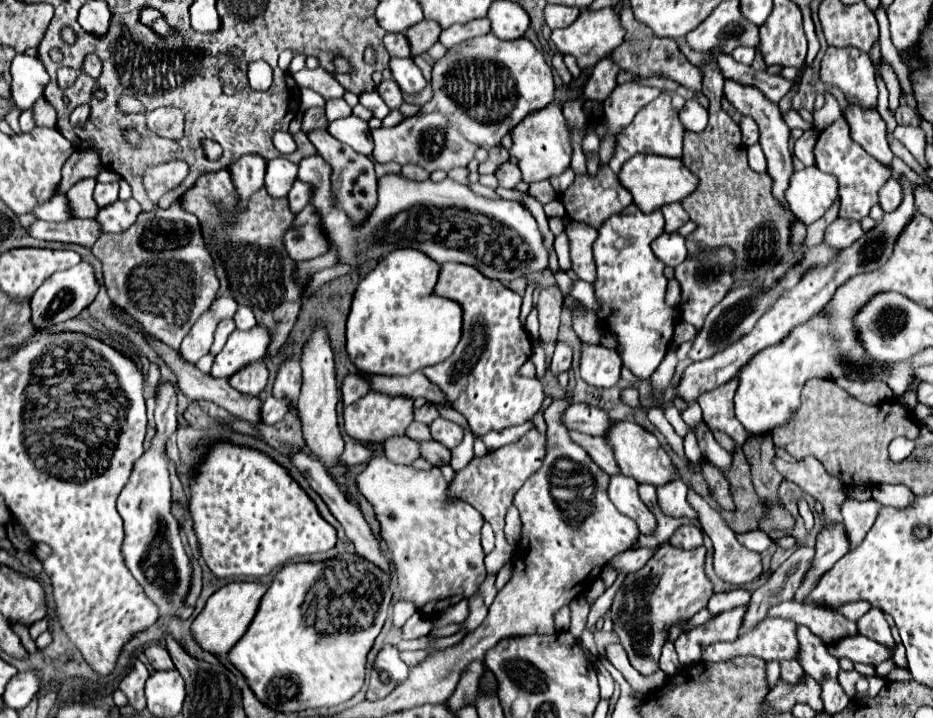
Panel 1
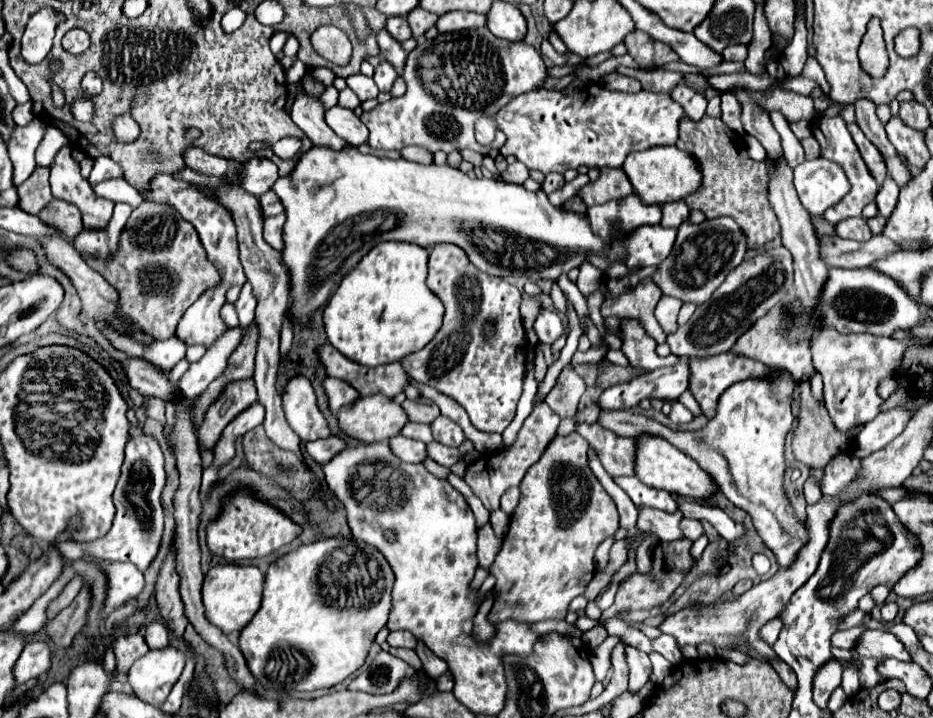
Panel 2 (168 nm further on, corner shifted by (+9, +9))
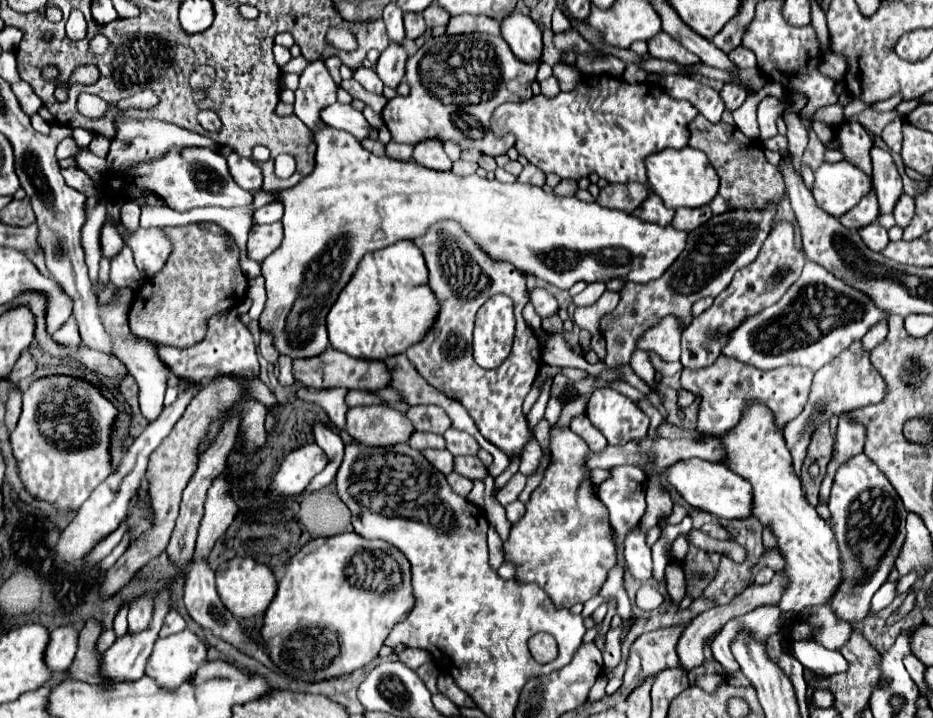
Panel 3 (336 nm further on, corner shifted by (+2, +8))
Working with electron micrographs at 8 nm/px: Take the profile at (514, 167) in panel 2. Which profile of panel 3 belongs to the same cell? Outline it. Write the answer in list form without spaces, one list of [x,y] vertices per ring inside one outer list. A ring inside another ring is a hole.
[[[527,164],[517,180],[527,182],[527,184],[535,184],[535,186],[543,186],[545,184],[545,174],[539,168],[535,168],[533,164]]]

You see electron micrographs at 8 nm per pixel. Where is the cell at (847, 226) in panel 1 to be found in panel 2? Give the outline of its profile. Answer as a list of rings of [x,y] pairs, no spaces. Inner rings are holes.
[[[852,217],[846,221],[840,221],[834,225],[836,227],[836,235],[844,237],[844,239],[854,239],[854,241],[868,241],[872,237],[866,221],[862,217]]]

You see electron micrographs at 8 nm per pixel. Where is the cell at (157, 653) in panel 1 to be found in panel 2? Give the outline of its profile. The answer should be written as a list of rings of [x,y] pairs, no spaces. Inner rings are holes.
[[[162,621],[150,623],[150,625],[146,627],[144,641],[148,643],[148,647],[150,647],[150,649],[164,649],[164,647],[168,647],[170,631],[168,631],[168,627],[166,627]]]

